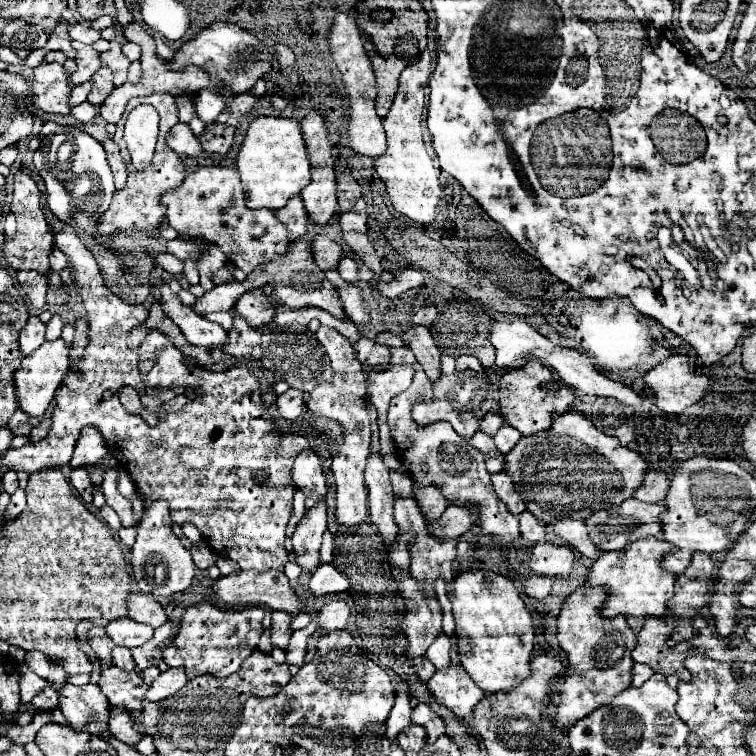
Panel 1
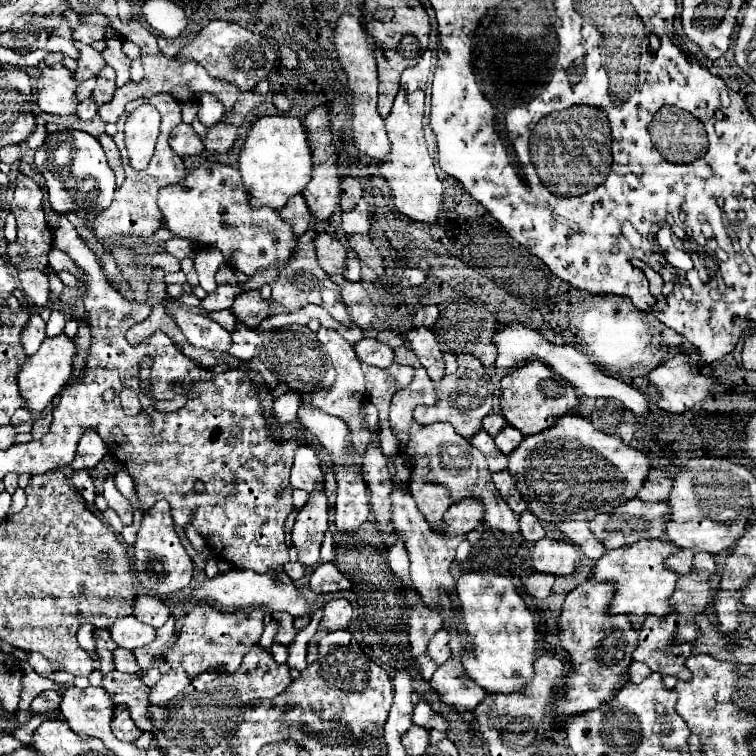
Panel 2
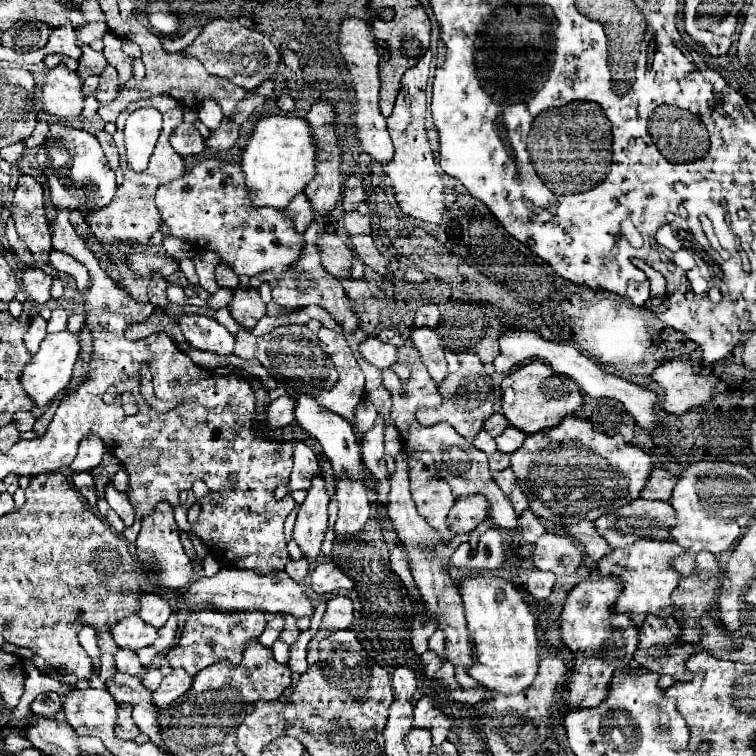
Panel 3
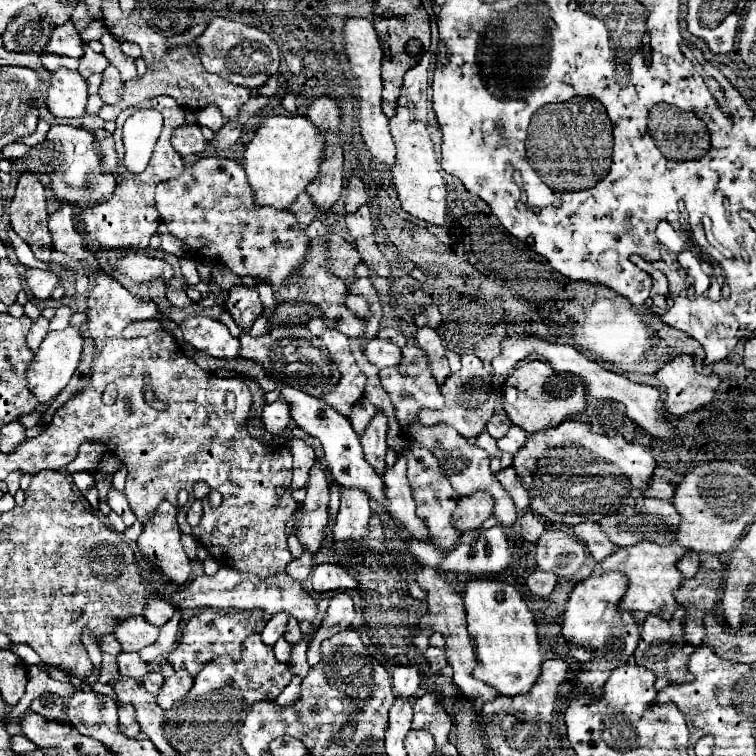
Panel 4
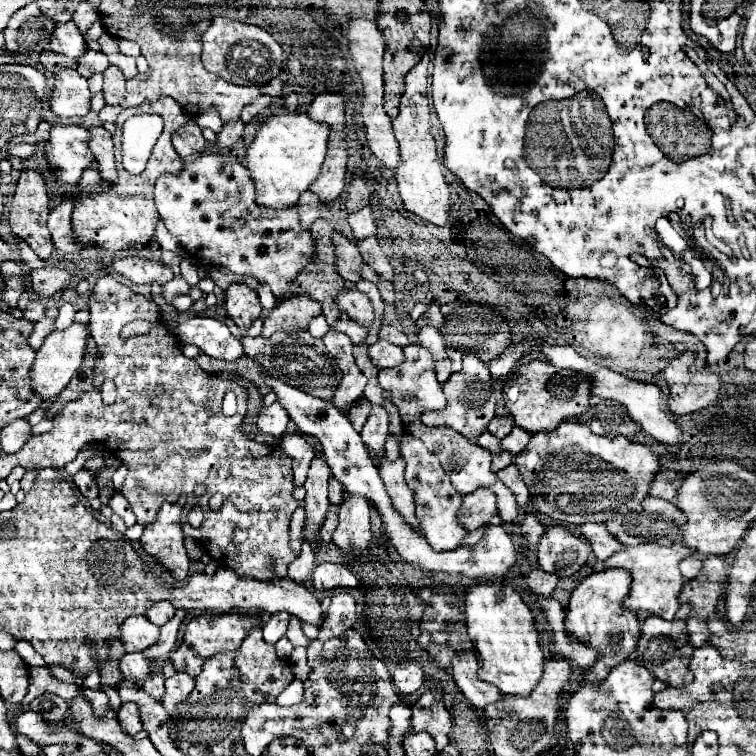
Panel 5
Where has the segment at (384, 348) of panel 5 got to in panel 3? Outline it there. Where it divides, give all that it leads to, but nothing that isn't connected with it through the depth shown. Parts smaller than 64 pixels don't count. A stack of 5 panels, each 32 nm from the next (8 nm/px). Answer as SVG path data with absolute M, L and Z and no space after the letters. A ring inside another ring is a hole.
M366 338L360 346L358 346L360 354L364 356L366 362L374 364L376 368L390 368L392 364L396 364L396 346L382 342L378 338Z

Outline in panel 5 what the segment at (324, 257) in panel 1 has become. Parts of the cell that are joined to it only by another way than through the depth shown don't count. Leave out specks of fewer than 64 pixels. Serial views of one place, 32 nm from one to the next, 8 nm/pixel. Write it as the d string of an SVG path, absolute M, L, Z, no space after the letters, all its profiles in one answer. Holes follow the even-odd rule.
M336 234L334 236L334 246L336 246L336 258L338 258L338 274L350 282L350 284L356 284L362 274L360 274L360 268L364 266L364 258L360 256L358 252L358 244L354 240L348 240L346 236L340 236Z

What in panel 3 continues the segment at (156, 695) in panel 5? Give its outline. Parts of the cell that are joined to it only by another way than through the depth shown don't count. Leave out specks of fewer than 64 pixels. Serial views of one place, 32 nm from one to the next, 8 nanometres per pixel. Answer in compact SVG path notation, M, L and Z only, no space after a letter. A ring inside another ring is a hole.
M148 670L142 678L142 684L150 688L150 692L156 692L156 688L160 686L160 680L162 680L162 674L160 670Z

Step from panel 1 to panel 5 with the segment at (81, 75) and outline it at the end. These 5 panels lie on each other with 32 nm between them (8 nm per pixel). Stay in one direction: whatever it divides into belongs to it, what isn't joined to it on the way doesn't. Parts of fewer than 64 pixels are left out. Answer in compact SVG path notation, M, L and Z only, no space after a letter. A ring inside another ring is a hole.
M88 49L88 52L84 56L80 56L78 60L78 68L76 70L84 76L92 76L94 73L103 73L110 62L108 56L102 52L97 52L92 49Z

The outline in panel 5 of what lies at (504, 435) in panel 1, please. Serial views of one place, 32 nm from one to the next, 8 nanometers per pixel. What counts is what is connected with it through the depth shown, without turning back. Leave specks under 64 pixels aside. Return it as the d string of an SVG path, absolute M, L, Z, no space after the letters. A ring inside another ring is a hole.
M514 426L512 428L512 432L506 436L506 438L502 438L502 448L504 450L508 450L508 452L512 452L512 454L520 454L526 446L528 446L528 440L530 440L530 432L524 432L524 428L520 428L520 426Z

